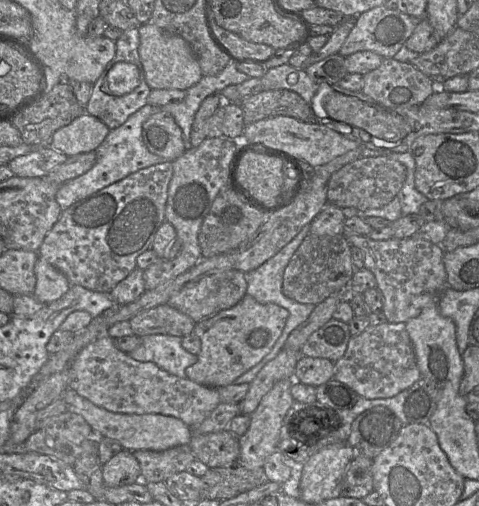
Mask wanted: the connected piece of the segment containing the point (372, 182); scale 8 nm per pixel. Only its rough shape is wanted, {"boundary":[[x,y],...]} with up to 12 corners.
{"boundary":[[361,157],[333,173],[327,200],[359,211],[390,203],[406,167]]}

